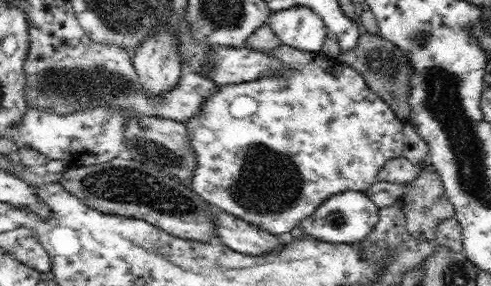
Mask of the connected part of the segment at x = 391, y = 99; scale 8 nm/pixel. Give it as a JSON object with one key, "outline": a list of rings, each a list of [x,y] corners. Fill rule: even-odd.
{"outline":[[[363,30],[358,39],[358,45],[350,51],[341,51],[337,57],[342,64],[358,70],[374,93],[378,94],[395,111],[396,117],[407,122],[412,113],[408,104],[408,95],[410,95],[410,79],[412,79],[414,68],[404,50],[379,33],[372,34]]]}

